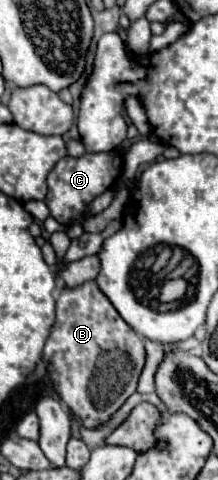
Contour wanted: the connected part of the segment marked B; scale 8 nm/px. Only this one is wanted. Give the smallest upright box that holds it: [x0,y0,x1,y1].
[43,280,145,428]

